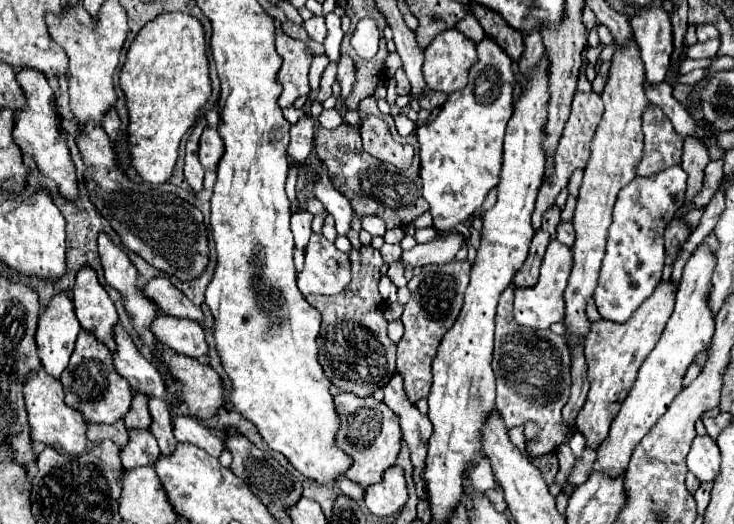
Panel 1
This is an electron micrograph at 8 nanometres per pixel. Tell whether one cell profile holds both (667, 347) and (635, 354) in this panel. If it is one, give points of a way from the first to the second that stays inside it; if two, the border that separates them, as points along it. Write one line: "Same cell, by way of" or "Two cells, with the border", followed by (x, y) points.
Two cells, with the border (621, 407), (622, 402), (627, 398), (629, 391), (631, 391), (637, 380), (641, 365), (659, 342), (667, 321), (673, 314), (676, 294)

